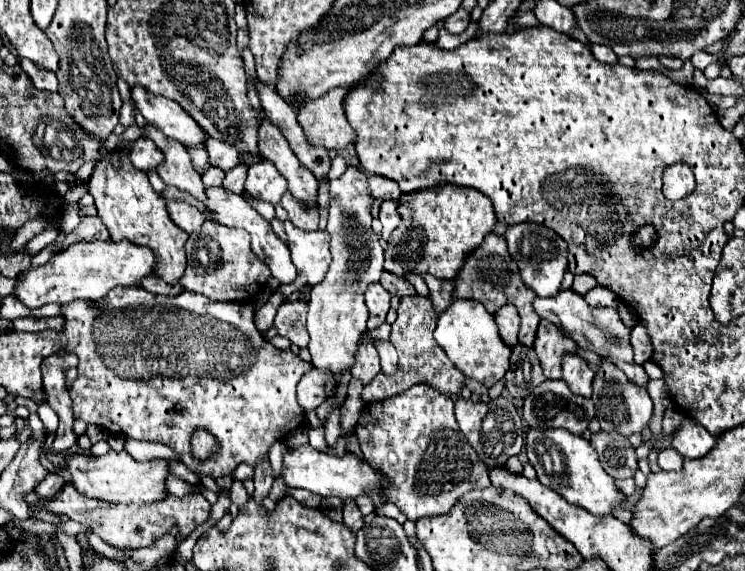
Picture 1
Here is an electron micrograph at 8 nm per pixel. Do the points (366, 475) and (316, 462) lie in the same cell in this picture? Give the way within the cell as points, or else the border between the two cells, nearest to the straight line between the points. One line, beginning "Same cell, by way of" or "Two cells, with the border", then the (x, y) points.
Same cell, by way of (341, 482)

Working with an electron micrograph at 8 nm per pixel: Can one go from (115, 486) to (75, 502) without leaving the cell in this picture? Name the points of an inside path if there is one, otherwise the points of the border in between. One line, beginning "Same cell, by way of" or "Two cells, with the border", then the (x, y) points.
Two cells, with the border (70, 484), (85, 497), (92, 497), (108, 501), (109, 503), (122, 503), (124, 505), (156, 503), (164, 500), (170, 494)

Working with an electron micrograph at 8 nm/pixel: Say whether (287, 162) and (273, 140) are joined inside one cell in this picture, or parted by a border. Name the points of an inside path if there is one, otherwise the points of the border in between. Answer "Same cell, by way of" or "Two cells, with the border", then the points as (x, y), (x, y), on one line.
Same cell, by way of (280, 151)

